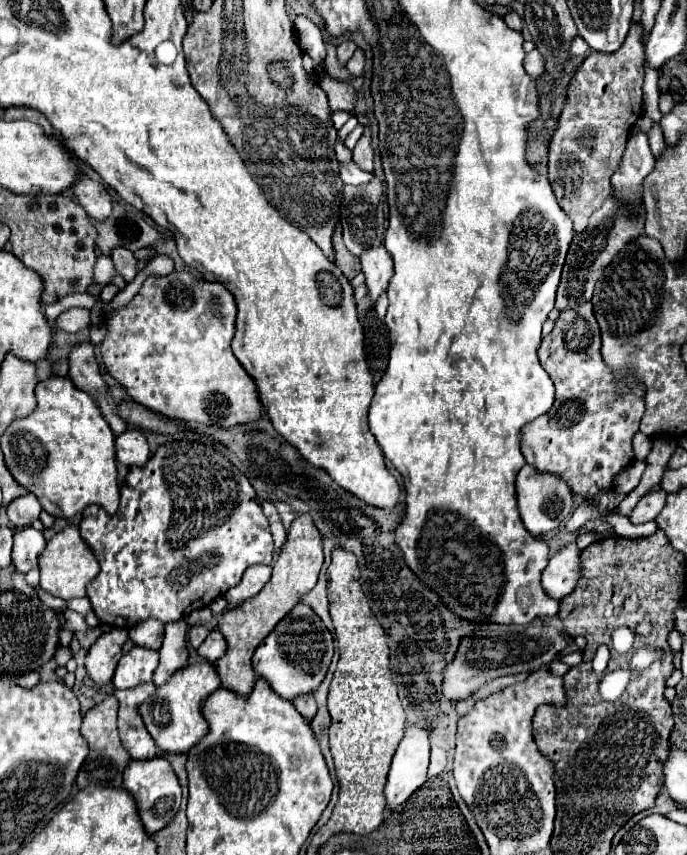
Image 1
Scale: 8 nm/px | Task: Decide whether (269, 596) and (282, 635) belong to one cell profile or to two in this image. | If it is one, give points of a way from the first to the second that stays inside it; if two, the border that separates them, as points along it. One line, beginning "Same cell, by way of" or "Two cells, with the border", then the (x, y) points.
Two cells, with the border (252, 661), (259, 644), (267, 639), (267, 636), (271, 634), (275, 626), (278, 626), (278, 623), (297, 604), (303, 602)

